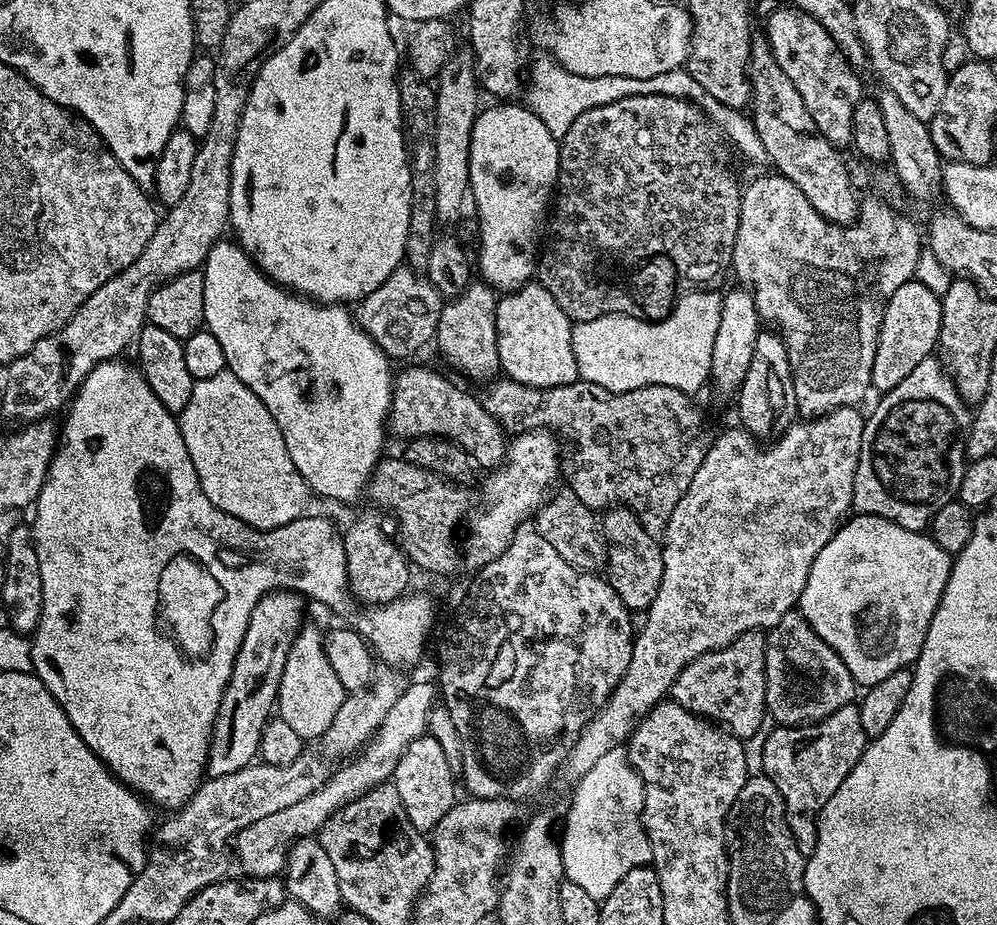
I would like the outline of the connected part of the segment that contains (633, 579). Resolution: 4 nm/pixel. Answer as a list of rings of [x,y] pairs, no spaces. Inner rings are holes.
[[[612,506],[604,516],[604,540],[608,543],[608,573],[606,579],[618,598],[630,610],[646,610],[652,605],[662,574],[662,548],[657,537],[646,534],[638,518],[628,508]]]

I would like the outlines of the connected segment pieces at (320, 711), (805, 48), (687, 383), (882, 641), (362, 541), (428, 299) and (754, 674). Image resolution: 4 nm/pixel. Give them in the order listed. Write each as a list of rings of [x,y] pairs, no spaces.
[[[301,627],[296,640],[288,647],[280,691],[276,694],[279,719],[285,720],[290,730],[294,730],[294,734],[298,734],[305,742],[311,742],[316,735],[315,740],[323,735],[334,721],[334,716],[346,704],[346,691],[342,682],[338,682],[338,674],[334,674],[330,662],[326,662],[321,629],[308,627]]]
[[[785,6],[769,14],[766,35],[778,66],[786,70],[786,78],[790,78],[794,90],[802,94],[802,102],[806,102],[814,126],[833,149],[849,147],[854,110],[862,99],[860,80],[856,77],[857,69],[849,64],[848,57],[840,51],[826,26],[798,8]]]
[[[688,290],[673,303],[671,312],[663,320],[655,322],[639,320],[633,316],[603,316],[590,322],[579,322],[572,329],[574,358],[578,362],[579,379],[594,382],[611,392],[625,392],[647,384],[674,386],[674,390],[693,394],[712,374],[714,337],[718,334],[718,318],[722,318],[722,296],[718,291]]]
[[[856,514],[853,517],[853,520],[851,518],[845,519],[830,538],[830,542],[826,542],[826,546],[822,546],[822,550],[818,550],[818,558],[814,558],[804,583],[804,589],[800,594],[798,611],[804,617],[805,622],[818,634],[818,638],[822,638],[822,642],[826,642],[826,646],[830,646],[830,650],[834,650],[834,654],[838,654],[838,658],[842,660],[856,685],[870,689],[878,682],[882,682],[882,678],[890,678],[890,674],[894,674],[894,670],[915,665],[920,647],[926,636],[926,630],[930,626],[930,618],[934,618],[934,610],[938,610],[942,590],[946,588],[953,557],[946,550],[938,547],[932,541],[931,535],[924,532],[911,532],[886,518],[878,518],[877,516]]]
[[[376,516],[356,521],[349,526],[348,532],[343,533],[346,574],[348,575],[347,589],[353,597],[357,596],[362,603],[366,604],[365,606],[389,603],[397,596],[404,594],[408,586],[406,584],[410,561],[405,556],[403,548],[390,535],[390,532],[389,536]]]
[[[401,266],[374,290],[365,296],[354,308],[354,319],[385,356],[408,356],[416,352],[424,343],[431,341],[436,334],[438,318],[442,307],[442,297],[436,287],[421,273],[407,266]]]
[[[760,630],[743,632],[726,647],[702,654],[694,662],[690,662],[681,670],[679,678],[676,679],[675,687],[680,688],[679,699],[697,709],[705,708],[705,710],[700,710],[717,721],[724,720],[720,722],[733,736],[746,738],[746,736],[754,735],[760,728],[760,719],[765,719],[766,716],[764,706],[765,639],[765,633]]]

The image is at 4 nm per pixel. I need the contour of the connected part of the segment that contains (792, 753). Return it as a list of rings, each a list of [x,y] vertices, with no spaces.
[[[855,703],[843,704],[826,716],[803,726],[776,726],[764,740],[760,760],[764,763],[763,775],[769,776],[778,786],[784,799],[784,813],[793,829],[811,825],[819,817],[828,799],[842,786],[844,779],[866,747],[862,718]]]

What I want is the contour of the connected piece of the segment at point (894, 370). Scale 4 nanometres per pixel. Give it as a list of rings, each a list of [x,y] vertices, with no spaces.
[[[913,278],[894,294],[890,294],[890,302],[884,311],[880,323],[878,350],[874,350],[874,370],[872,371],[872,388],[883,394],[894,390],[918,362],[929,359],[937,351],[940,343],[940,327],[942,326],[941,297],[932,288],[927,288],[920,278]]]

